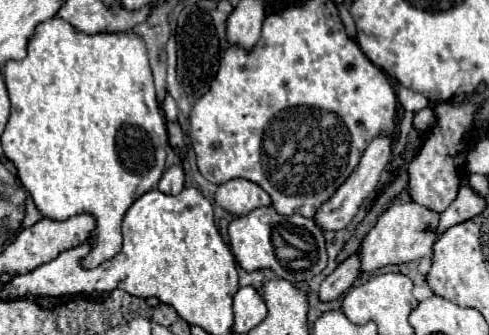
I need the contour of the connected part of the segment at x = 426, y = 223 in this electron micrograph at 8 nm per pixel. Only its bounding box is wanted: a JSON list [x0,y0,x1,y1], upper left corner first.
[359,202,439,274]

